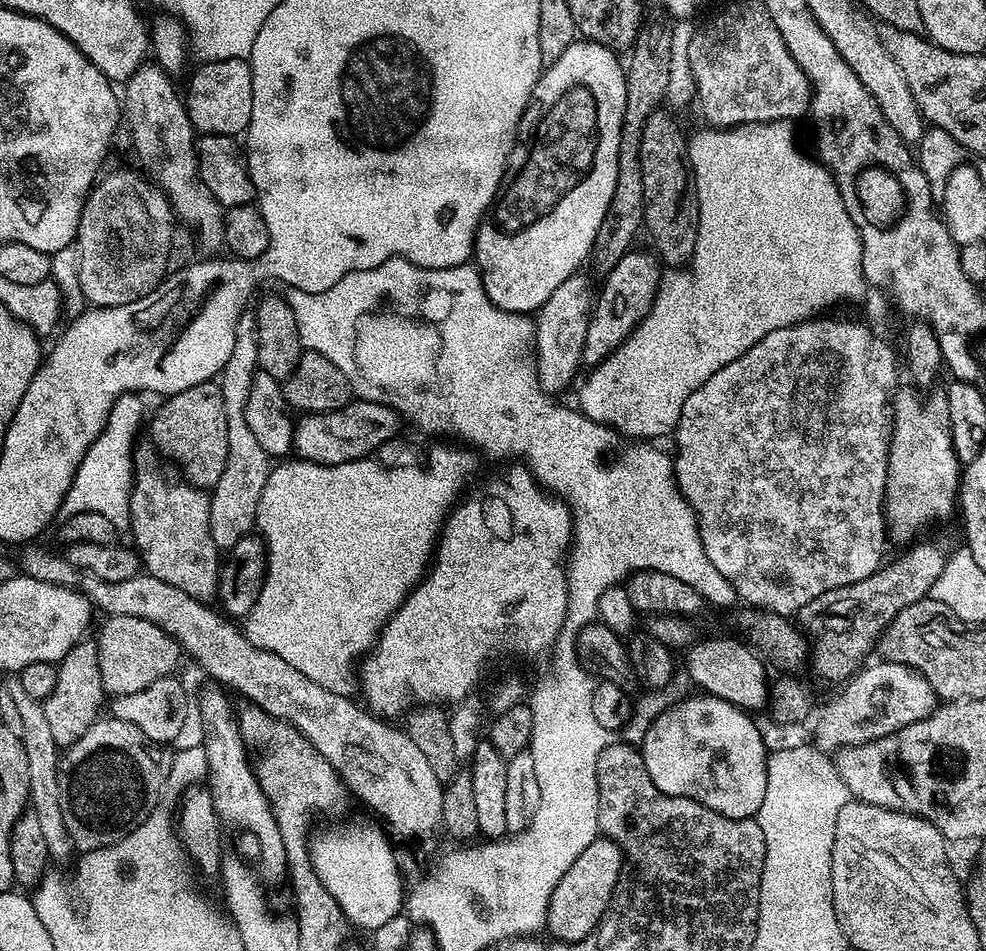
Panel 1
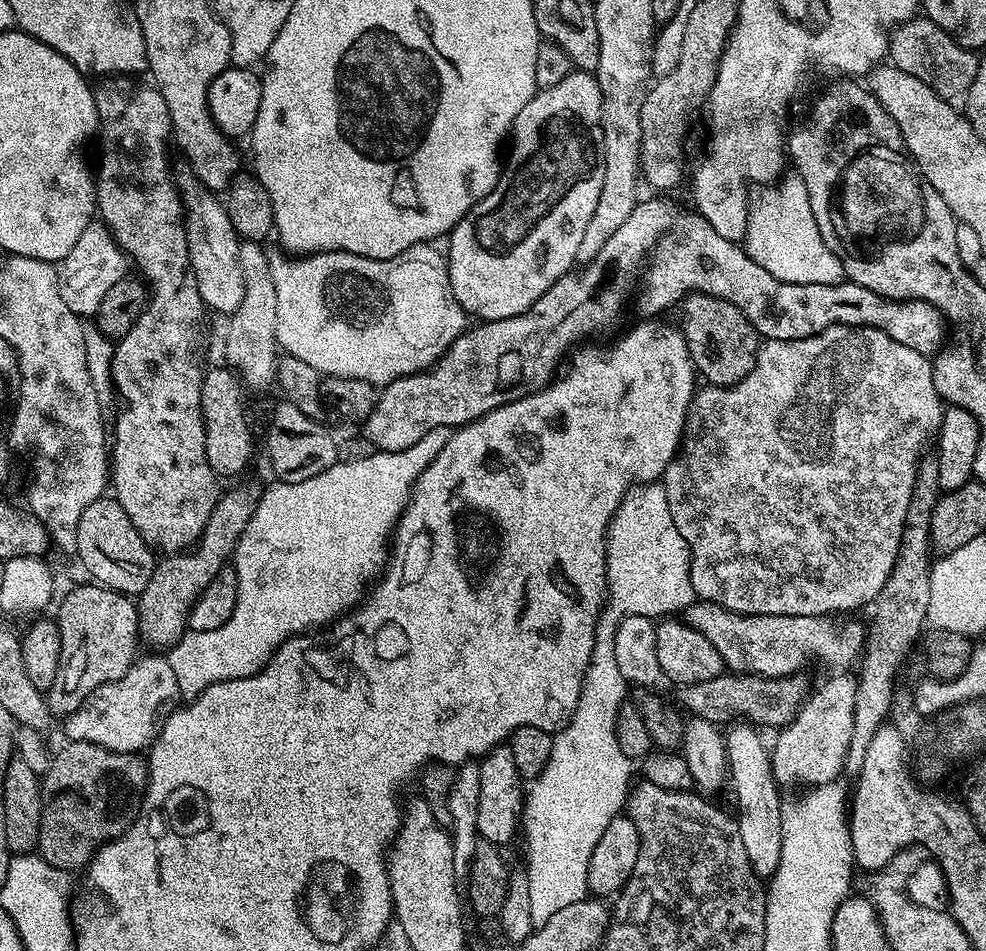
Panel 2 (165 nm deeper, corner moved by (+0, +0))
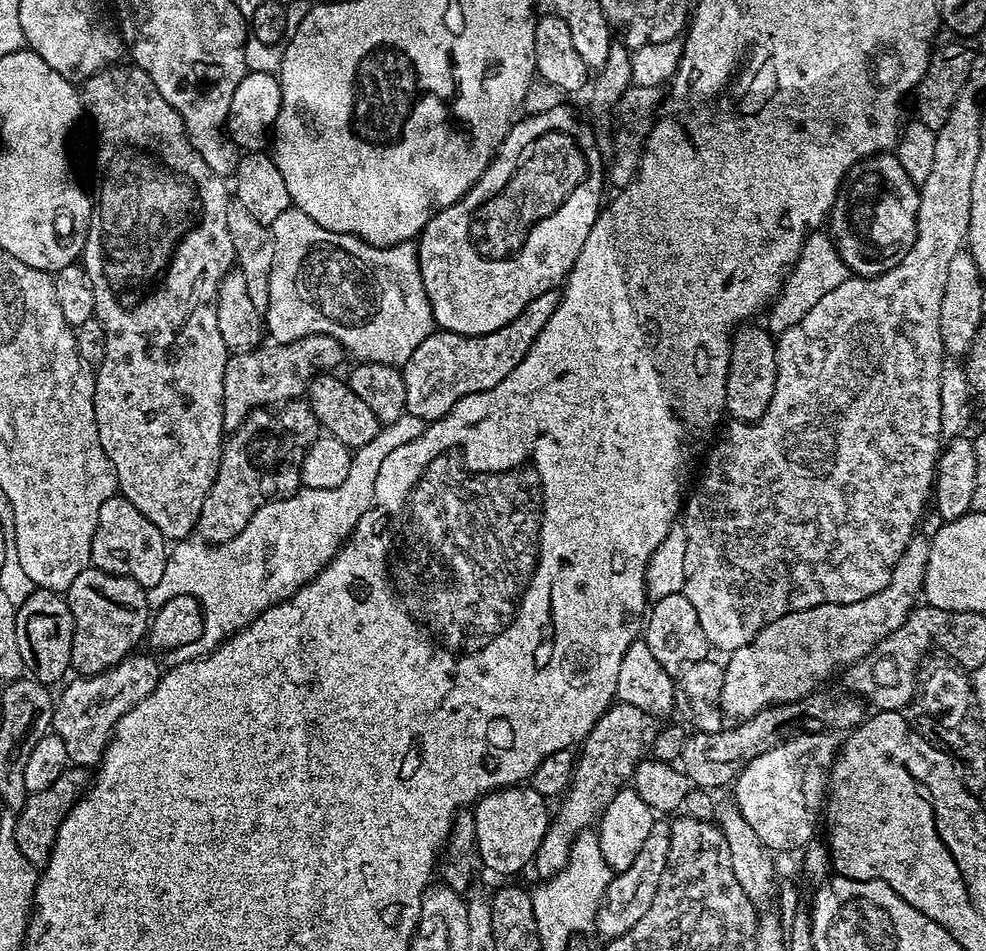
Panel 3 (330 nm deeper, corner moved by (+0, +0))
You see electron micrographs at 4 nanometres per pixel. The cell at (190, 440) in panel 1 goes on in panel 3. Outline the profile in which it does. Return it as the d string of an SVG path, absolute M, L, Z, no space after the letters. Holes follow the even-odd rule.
M310 334L289 344L269 343L269 348L257 346L236 350L229 355L224 367L224 427L237 428L248 413L256 408L287 404L303 397L310 377L332 374L346 359L344 347L326 334ZM308 368L308 373L304 373Z

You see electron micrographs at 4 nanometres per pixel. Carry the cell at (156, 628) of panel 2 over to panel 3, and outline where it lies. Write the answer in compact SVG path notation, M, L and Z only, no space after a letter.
M303 399L289 400L287 404L276 407L256 408L248 413L237 426L227 433L223 448L220 449L220 465L218 474L214 474L214 482L206 494L206 502L202 502L200 517L195 531L199 539L209 544L224 544L233 540L254 518L260 507L270 500L285 500L300 491L300 466L304 451L321 435L322 429L314 410Z

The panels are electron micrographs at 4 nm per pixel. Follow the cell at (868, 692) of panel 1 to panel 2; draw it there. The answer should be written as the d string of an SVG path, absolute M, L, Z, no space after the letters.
M834 674L828 679L801 704L791 724L784 725L775 733L776 745L771 745L770 755L777 785L831 784L843 773L846 750L850 750L850 734L854 731L857 677L852 674Z

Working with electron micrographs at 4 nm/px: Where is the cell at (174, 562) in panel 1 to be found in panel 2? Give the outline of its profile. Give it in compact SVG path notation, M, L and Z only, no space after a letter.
M113 74L103 77L95 85L96 94L96 119L98 121L98 140L100 136L100 169L97 167L94 172L94 183L96 185L96 210L99 219L105 228L111 232L116 239L116 245L124 251L129 261L145 276L146 287L149 291L148 299L140 316L130 326L130 330L121 340L115 341L112 349L112 386L117 397L124 399L124 409L116 416L116 425L110 428L110 488L114 493L115 500L120 503L122 510L126 510L130 522L138 526L138 534L154 550L164 554L175 554L191 549L196 541L200 539L202 530L210 518L218 499L216 483L218 477L210 462L206 458L206 430L204 429L204 415L202 414L202 382L204 381L205 369L200 368L200 327L204 324L206 309L202 302L202 294L198 294L198 282L194 278L194 270L188 253L186 242L186 226L184 225L184 202L180 198L180 189L177 181L172 180L172 172L168 169L168 156L164 153L164 143L169 143L173 135L172 119L166 110L166 98L151 83L143 84L140 78L132 74Z

